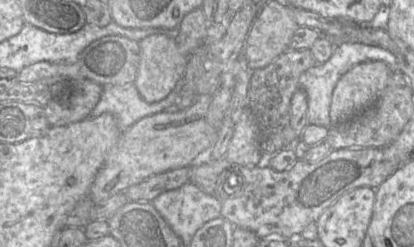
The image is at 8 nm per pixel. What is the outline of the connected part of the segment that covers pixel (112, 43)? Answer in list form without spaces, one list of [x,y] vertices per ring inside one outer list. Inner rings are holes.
[[[110,35],[98,39],[88,45],[79,55],[74,64],[52,63],[40,61],[23,68],[18,72],[18,82],[37,82],[50,78],[60,80],[82,80],[87,79],[105,85],[125,85],[134,83],[140,60],[140,47],[138,42],[117,35]]]

